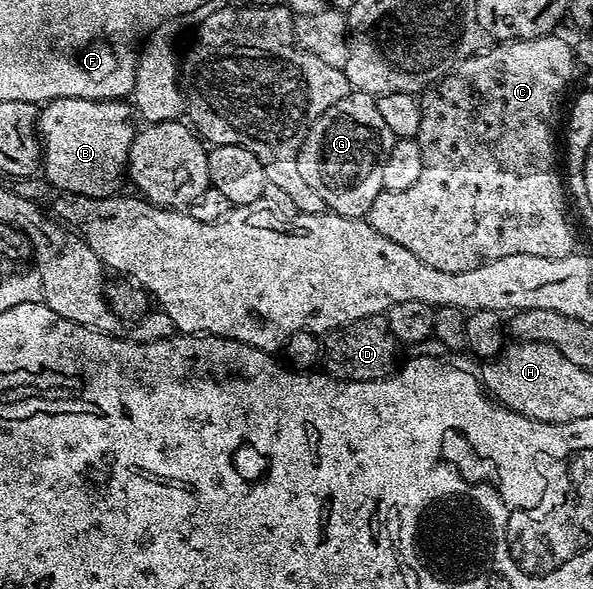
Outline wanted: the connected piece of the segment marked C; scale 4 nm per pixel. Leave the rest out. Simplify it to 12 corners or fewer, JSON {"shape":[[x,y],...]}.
{"shape":[[558,33],[421,96],[420,177],[368,221],[424,265],[575,254]]}

